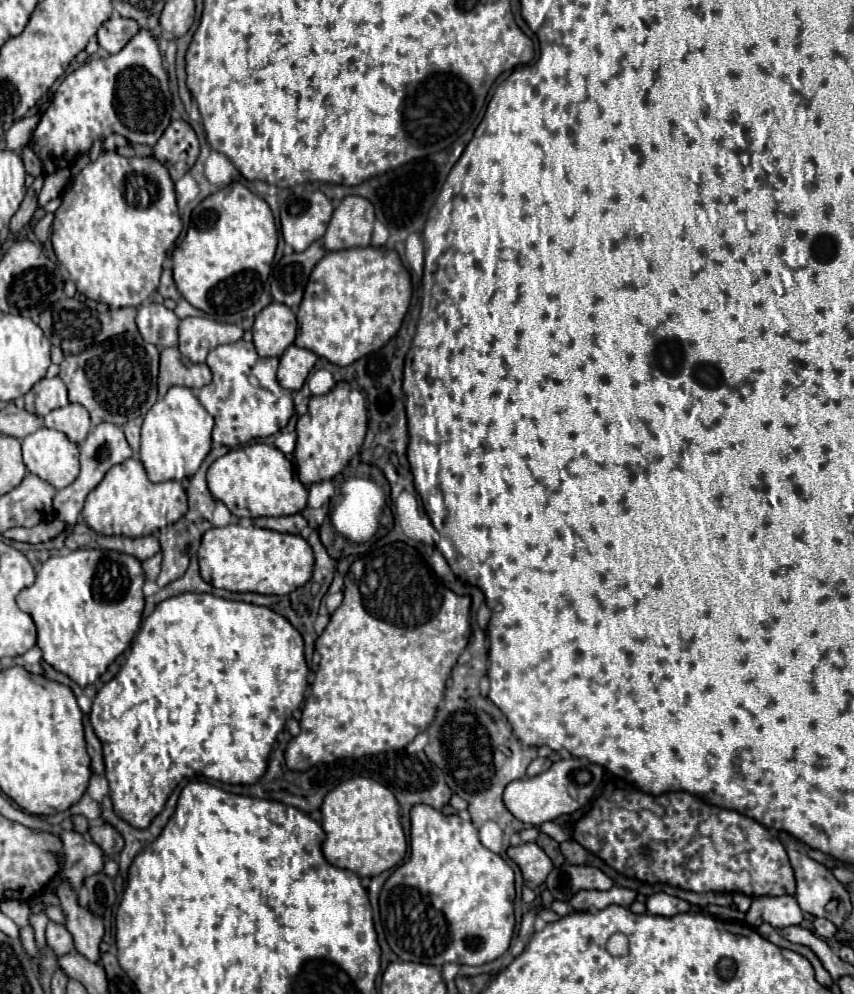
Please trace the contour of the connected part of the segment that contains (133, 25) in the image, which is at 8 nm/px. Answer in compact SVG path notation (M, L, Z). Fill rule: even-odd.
M115 13L97 31L99 47L103 47L107 53L119 53L131 41L131 37L135 37L139 33L139 29L141 29L141 25L137 21L127 19L127 17L119 17Z

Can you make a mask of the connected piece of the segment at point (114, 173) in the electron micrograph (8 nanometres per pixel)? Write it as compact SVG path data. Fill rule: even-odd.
M105 151L97 161L89 163L65 189L63 203L55 211L53 249L57 261L67 269L77 291L85 297L109 307L139 307L159 285L161 265L174 247L183 225L177 213L173 181L163 165L153 157L121 157L115 151Z

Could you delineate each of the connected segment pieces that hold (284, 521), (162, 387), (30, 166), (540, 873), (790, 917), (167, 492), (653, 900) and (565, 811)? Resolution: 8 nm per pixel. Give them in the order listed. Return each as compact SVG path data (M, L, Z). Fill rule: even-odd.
M289 515L289 517L259 517L251 521L257 527L279 531L279 533L289 533L289 535L299 535L303 527L307 527L307 519L303 515Z
M179 349L161 351L161 369L159 369L159 395L163 397L171 387L201 389L211 383L211 371L207 365L191 365Z
M29 145L21 147L21 149L19 149L19 155L21 155L21 159L23 159L25 173L29 173L29 175L33 175L33 177L43 175L43 171L41 171L41 161L39 161L39 157L31 151Z
M523 843L519 847L509 847L507 855L519 865L525 885L529 889L539 889L541 883L547 879L549 871L553 869L551 859L537 843Z
M793 895L755 897L745 919L753 927L769 923L775 929L785 929L791 925L799 925L803 921L803 911Z
M127 459L107 471L103 481L87 495L81 511L89 529L109 537L147 537L169 523L175 523L187 511L187 495L177 481L151 483L139 459Z
M655 893L647 899L647 911L651 915L673 917L675 913L691 913L691 905L679 897L671 897L667 893Z
M577 757L561 759L561 761L553 763L551 769L547 769L545 773L541 773L537 777L523 777L519 781L509 783L505 789L505 795L503 795L503 803L519 821L529 823L529 825L541 825L545 821L553 821L553 819L561 817L561 815L571 815L571 813L579 811L583 805L587 805L593 791L603 781L603 775L605 775L605 769L587 759L577 759Z

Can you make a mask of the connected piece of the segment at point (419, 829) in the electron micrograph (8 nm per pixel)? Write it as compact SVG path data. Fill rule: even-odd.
M415 805L415 809L411 809L411 857L407 863L393 871L379 895L381 921L385 927L387 943L401 961L427 963L433 967L443 967L445 963L483 965L495 961L509 949L513 937L513 901L513 869L505 859L481 845L477 829L471 821L463 821L459 815L447 817L429 805Z

